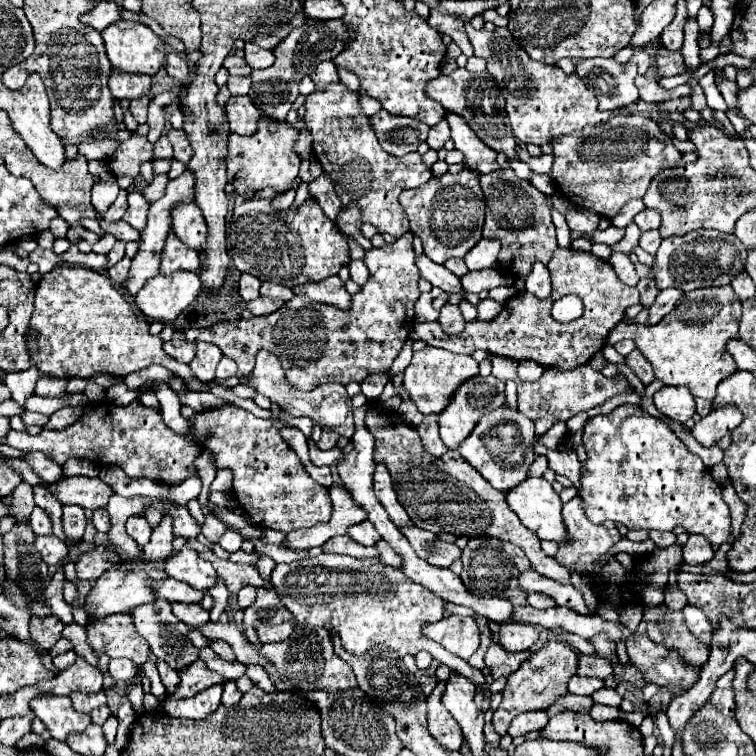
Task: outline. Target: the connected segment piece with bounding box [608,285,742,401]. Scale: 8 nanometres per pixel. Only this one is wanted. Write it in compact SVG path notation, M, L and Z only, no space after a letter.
M732 285L696 289L682 295L672 313L668 313L668 317L654 327L640 323L616 325L616 329L612 329L608 335L608 343L614 345L620 339L632 339L652 363L656 379L664 381L666 385L684 385L694 397L712 401L716 397L718 383L738 371L726 345L730 339L738 337L736 331L740 323L740 309L740 299L736 297Z

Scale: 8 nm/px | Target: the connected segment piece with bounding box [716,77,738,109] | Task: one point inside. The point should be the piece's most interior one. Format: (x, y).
(728, 88)

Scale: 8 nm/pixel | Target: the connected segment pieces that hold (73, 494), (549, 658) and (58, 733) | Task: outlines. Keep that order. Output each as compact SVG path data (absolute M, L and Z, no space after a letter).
M64 477L50 485L50 493L62 505L80 505L90 511L106 509L110 495L114 495L112 487L98 477Z
M548 641L540 651L534 653L530 661L522 663L522 667L508 677L508 683L502 691L504 699L492 717L496 733L506 735L508 725L516 715L528 711L544 711L550 705L554 705L560 697L564 697L568 693L566 689L568 679L576 673L576 667L578 667L578 653L572 649L572 645L564 641Z
M34 697L30 709L58 741L64 741L70 733L84 731L90 725L90 715L78 713L72 707L70 697Z

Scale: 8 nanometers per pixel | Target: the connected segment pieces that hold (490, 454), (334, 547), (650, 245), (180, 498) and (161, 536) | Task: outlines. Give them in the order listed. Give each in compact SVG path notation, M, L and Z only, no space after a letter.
M508 405L498 407L496 411L484 415L472 435L458 447L460 455L500 493L508 493L520 485L520 481L528 479L528 469L534 455L534 425L530 417L524 417L516 409L508 409Z
M344 535L344 537L332 537L326 545L324 545L324 553L342 553L342 555L352 555L352 557L358 557L358 559L364 559L364 557L378 557L374 553L372 547L364 547L356 541L352 541L352 537Z
M644 231L644 233L640 235L640 247L642 247L646 253L650 253L650 255L656 255L660 241L662 241L662 237L660 237L658 231Z
M192 475L190 479L182 481L180 485L170 487L170 495L172 495L172 499L176 501L176 505L186 505L190 499L196 499L196 497L200 495L200 489L202 489L200 477Z
M164 515L162 521L160 521L160 525L152 529L152 537L150 537L148 545L142 547L144 559L150 561L150 563L164 561L172 553L172 539L174 539L174 533L172 533L172 517Z

